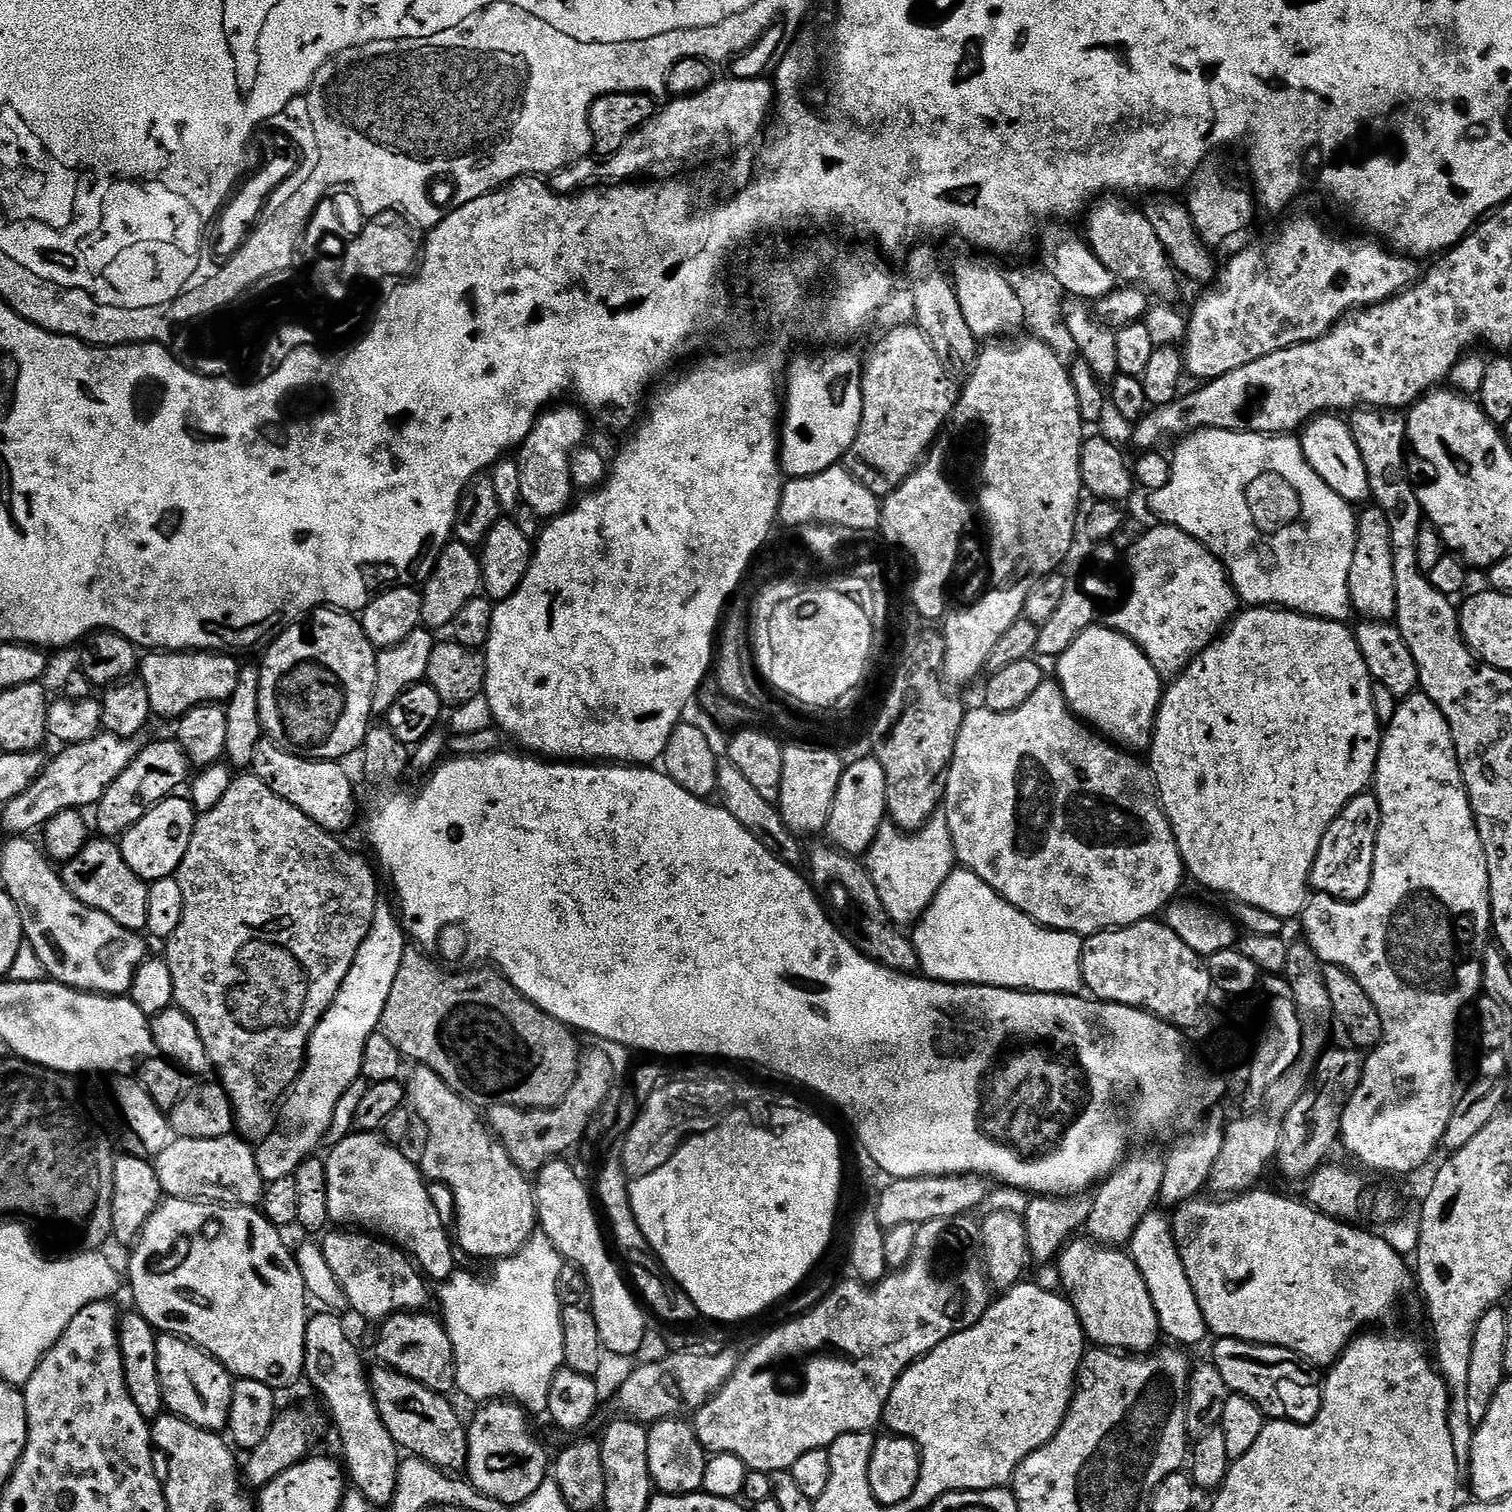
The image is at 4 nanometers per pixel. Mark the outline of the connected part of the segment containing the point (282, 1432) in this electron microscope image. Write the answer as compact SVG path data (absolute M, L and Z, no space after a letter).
M319 1403L316 1404L304 1404L301 1408L288 1408L285 1412L283 1409L270 1426L270 1434L266 1434L266 1439L250 1449L247 1453L248 1461L243 1461L242 1464L242 1476L249 1489L264 1488L274 1478L278 1478L278 1474L290 1470L290 1466L308 1459L315 1449L312 1447L319 1442L320 1435L326 1430L329 1431L330 1428L330 1420L325 1409Z

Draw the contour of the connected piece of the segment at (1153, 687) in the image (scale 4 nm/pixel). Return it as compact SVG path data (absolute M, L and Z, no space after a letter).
M1107 626L1090 627L1078 634L1078 638L1074 638L1074 642L1058 657L1055 664L1055 679L1063 690L1064 697L1068 699L1072 711L1085 724L1125 750L1144 754L1151 749L1152 731L1156 728L1156 715L1160 709L1162 678L1154 670L1150 658L1146 658L1146 654L1131 638Z

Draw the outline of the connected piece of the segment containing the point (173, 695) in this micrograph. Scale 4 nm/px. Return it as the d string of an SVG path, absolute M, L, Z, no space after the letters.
M152 650L141 659L138 665L139 679L143 680L150 694L150 706L153 717L161 716L164 720L175 721L177 718L187 714L194 706L203 704L224 704L234 694L240 681L241 661L235 660L235 655L223 652L169 652L167 650Z

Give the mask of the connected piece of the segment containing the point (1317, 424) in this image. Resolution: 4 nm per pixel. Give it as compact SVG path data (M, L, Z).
M1321 414L1316 419L1309 420L1298 439L1308 465L1315 470L1318 478L1322 478L1322 482L1326 482L1334 494L1353 506L1360 506L1365 503L1364 499L1367 501L1372 495L1366 462L1362 462L1362 450L1358 450L1358 442L1354 442L1351 423L1347 419L1339 420L1336 416L1339 415Z

